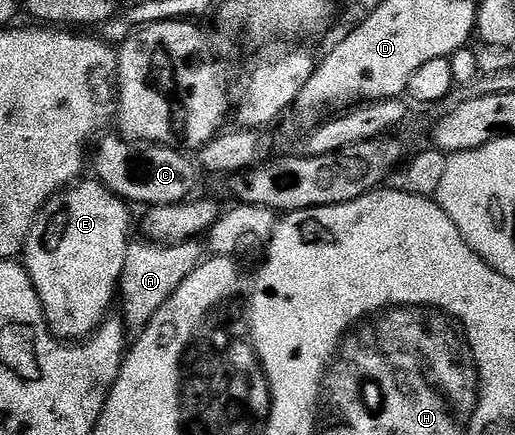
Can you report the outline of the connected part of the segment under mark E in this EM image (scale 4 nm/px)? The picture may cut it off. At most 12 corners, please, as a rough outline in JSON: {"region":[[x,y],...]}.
{"region":[[96,179],[54,195],[23,264],[65,343],[110,316],[130,206]]}

